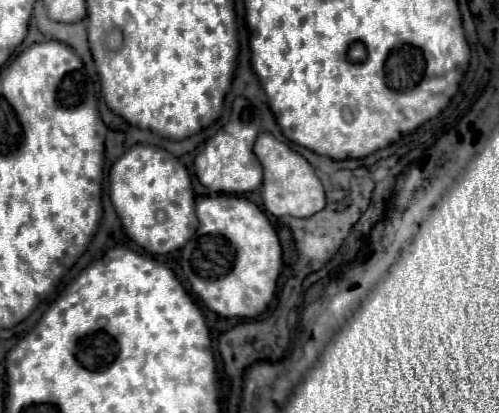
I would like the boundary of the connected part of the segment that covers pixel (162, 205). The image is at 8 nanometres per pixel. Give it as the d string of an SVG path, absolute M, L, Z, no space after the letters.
M136 144L114 162L110 168L110 200L118 208L126 234L150 254L180 250L198 228L190 174L176 156L158 146Z

